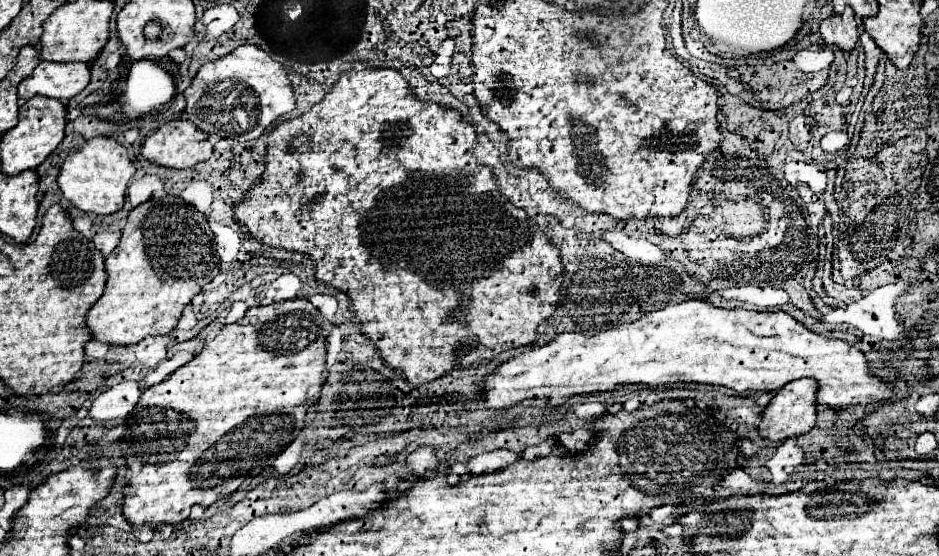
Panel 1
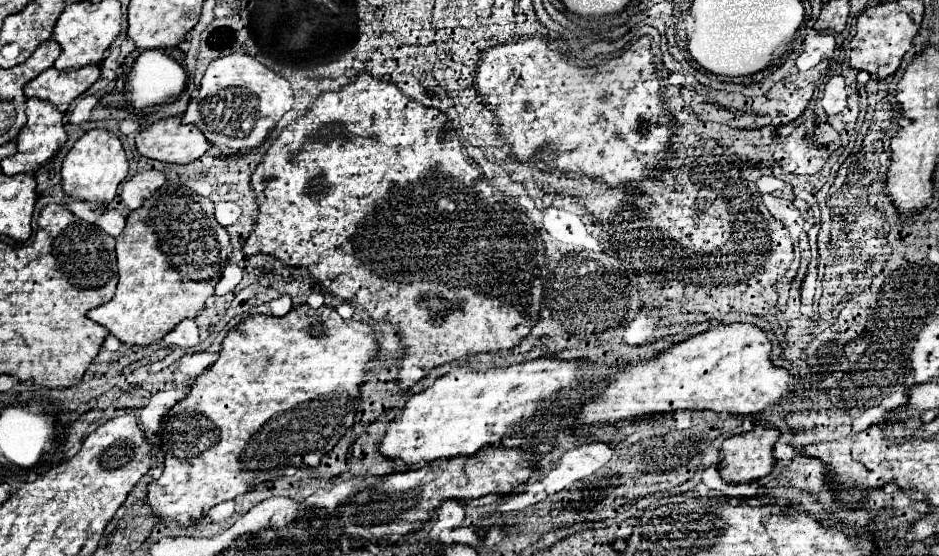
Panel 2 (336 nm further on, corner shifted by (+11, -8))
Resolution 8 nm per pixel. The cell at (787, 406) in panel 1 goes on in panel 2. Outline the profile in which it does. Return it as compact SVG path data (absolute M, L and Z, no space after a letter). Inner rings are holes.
M755 423L755 427L749 433L741 433L741 435L733 435L729 439L723 441L721 445L721 465L719 465L719 473L727 483L747 483L747 481L757 481L765 475L769 475L775 467L775 457L773 457L773 445L779 441L781 433L775 427L763 427L759 423Z

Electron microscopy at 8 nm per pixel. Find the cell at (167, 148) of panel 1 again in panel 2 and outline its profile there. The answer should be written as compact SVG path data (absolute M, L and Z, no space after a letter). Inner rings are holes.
M179 117L153 123L135 137L135 145L143 157L179 165L199 159L209 149L203 133L193 125L183 125Z

